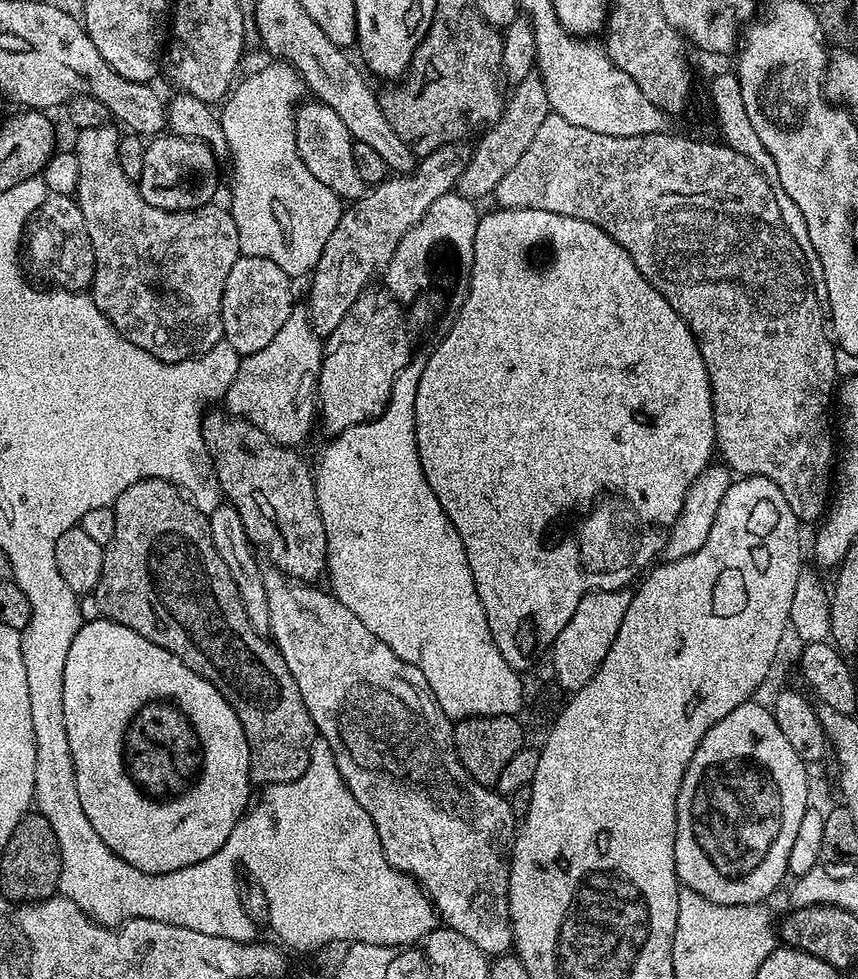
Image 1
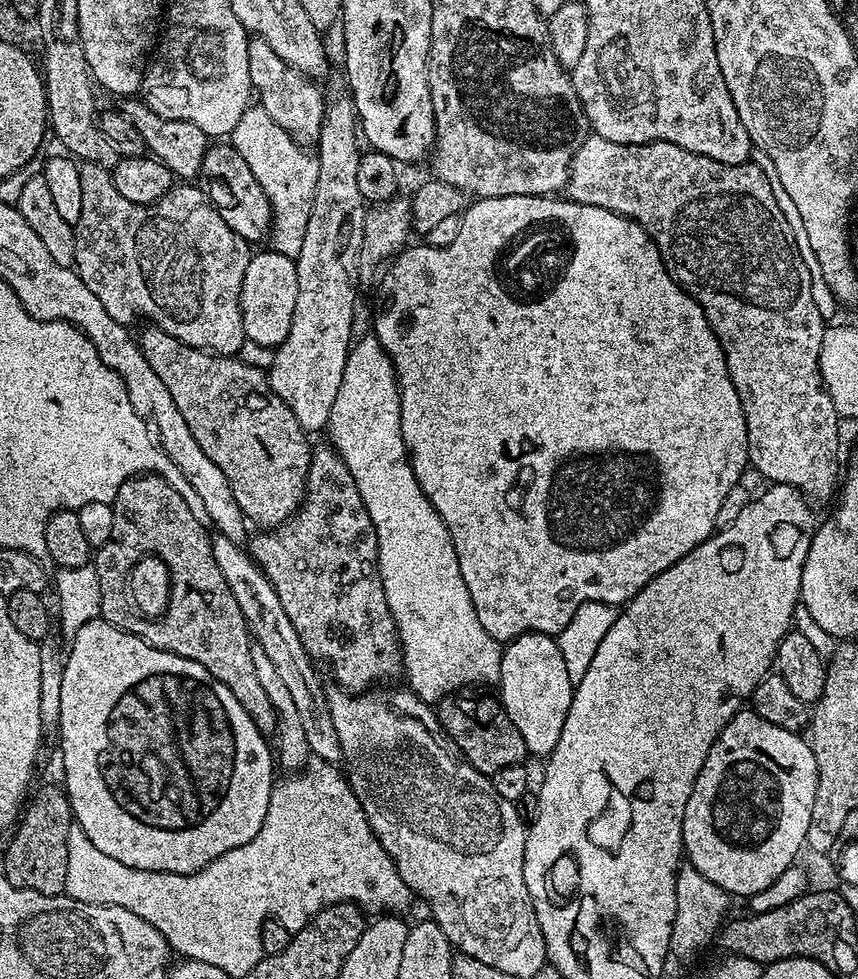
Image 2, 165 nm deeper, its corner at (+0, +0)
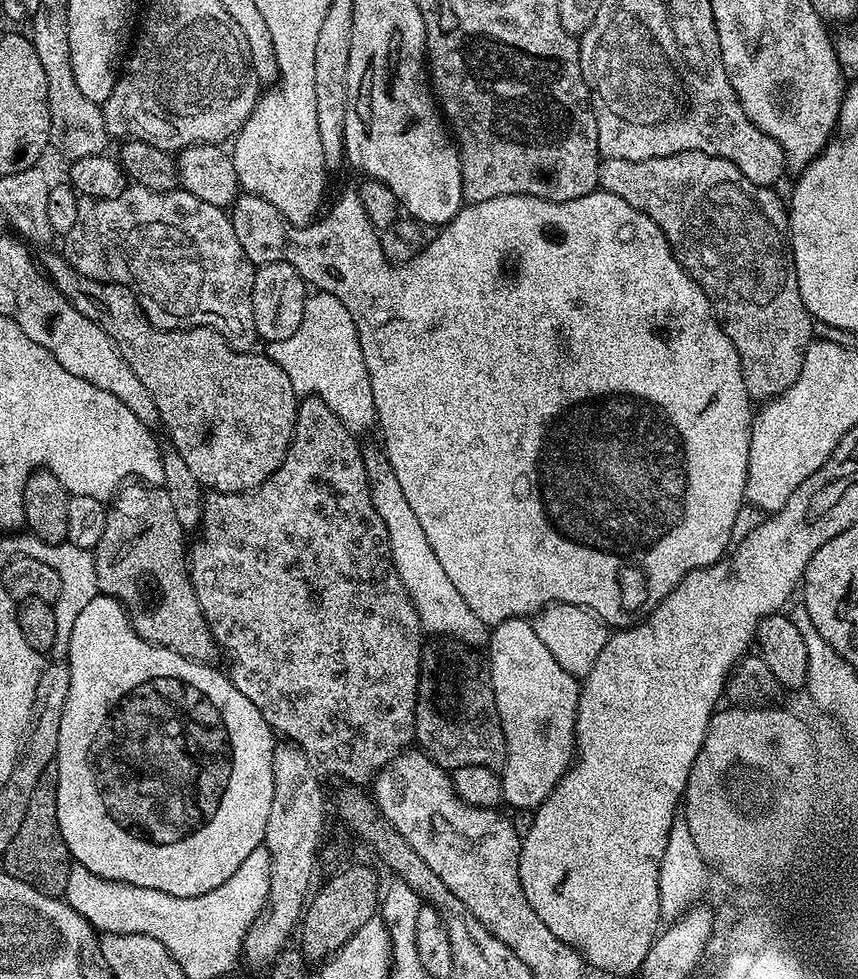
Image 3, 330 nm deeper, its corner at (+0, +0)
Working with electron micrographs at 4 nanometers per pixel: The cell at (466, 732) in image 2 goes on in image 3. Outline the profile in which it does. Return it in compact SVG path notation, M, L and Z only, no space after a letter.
M451 638L436 643L440 644L425 647L420 657L415 743L445 770L462 766L499 769L508 755L489 669L469 645Z

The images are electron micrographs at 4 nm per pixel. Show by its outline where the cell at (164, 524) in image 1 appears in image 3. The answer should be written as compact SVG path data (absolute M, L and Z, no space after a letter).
M143 482L125 483L111 501L102 542L98 542L94 549L97 586L103 595L112 596L128 609L132 629L144 640L162 646L174 654L182 654L182 658L187 660L212 662L218 656L216 637L210 634L208 623L198 606L196 591L192 588L184 537L185 528L179 524L173 503L163 486Z

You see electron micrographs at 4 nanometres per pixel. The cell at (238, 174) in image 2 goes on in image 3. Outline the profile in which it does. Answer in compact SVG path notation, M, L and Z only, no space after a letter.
M355 187L346 189L337 198L336 205L328 213L326 212L311 222L301 223L304 225L299 228L296 225L299 223L293 222L278 210L274 210L274 206L270 206L270 202L266 202L266 198L241 194L232 203L230 219L234 226L234 234L241 244L243 252L246 253L246 258L250 258L253 266L286 262L290 266L294 266L294 270L298 270L298 274L304 279L305 285L311 286L318 292L334 294L334 298L338 298L338 302L342 302L342 306L346 306L346 310L350 310L350 314L354 318L354 326L358 330L358 338L362 346L362 358L366 362L366 370L370 374L370 386L374 394L378 429L380 428L381 434L384 435L382 455L386 457L389 466L394 470L394 478L398 478L398 482L402 486L402 494L406 494L406 502L410 502L418 522L422 525L422 530L426 533L430 547L434 549L434 555L438 557L438 563L442 565L442 570L446 570L450 582L454 582L454 590L458 590L458 594L462 594L462 598L466 598L466 606L470 606L470 610L474 610L474 614L478 614L478 618L483 624L495 626L507 620L524 618L548 607L549 604L577 604L596 613L608 625L609 629L631 628L632 625L640 623L644 617L649 616L676 589L678 582L682 582L682 578L686 578L696 568L709 568L712 564L721 563L725 559L726 553L733 543L732 531L734 530L734 522L738 518L738 510L745 507L746 504L744 487L746 486L754 404L748 398L738 350L734 350L730 338L722 330L720 321L717 320L716 314L712 310L712 303L702 290L702 286L698 286L698 282L692 280L688 272L678 262L678 258L674 258L667 238L649 216L634 210L634 206L630 206L630 202L622 202L622 198L618 198L618 194L610 194L603 190L597 190L591 192L589 196L574 198L561 204L540 200L536 196L486 198L486 202L465 203L461 207L460 213L439 229L440 237L437 240L429 239L426 246L417 251L415 258L409 264L393 266L382 254L380 232L370 222L370 218L366 218L362 198Z

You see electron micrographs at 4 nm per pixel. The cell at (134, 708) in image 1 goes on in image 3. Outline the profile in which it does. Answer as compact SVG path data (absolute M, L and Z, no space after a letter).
M99 594L80 611L70 636L66 663L70 670L70 694L66 694L62 726L58 726L58 750L54 763L58 770L58 826L73 861L107 880L162 890L162 894L174 894L178 898L194 898L222 886L222 882L238 870L250 852L263 845L266 818L270 818L270 802L274 802L272 759L277 741L258 706L254 706L254 702L250 702L250 698L246 698L246 694L242 694L242 690L238 690L225 673L223 676L218 669L212 668L216 666L211 663L187 660L182 658L182 654L174 654L140 637L132 629L128 609L112 596Z

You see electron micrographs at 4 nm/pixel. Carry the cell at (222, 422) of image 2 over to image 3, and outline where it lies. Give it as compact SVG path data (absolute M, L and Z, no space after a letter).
M56 252L46 253L44 256L44 264L42 260L42 268L48 279L52 281L52 285L86 318L98 322L98 326L102 326L102 330L106 330L108 337L116 343L116 349L120 351L122 358L130 366L130 370L134 370L138 382L142 382L142 386L146 386L146 390L150 394L150 398L156 407L159 423L161 425L164 423L168 427L168 436L172 439L171 447L181 456L182 461L186 462L188 469L194 474L195 478L198 478L198 482L205 489L218 492L247 492L249 490L255 490L260 485L266 483L279 470L280 463L286 458L288 448L292 445L292 434L296 431L296 413L298 411L296 391L294 390L294 386L290 386L290 378L286 378L286 370L282 370L282 366L278 366L266 354L260 353L259 356L259 351L233 348L223 334L216 332L212 328L181 328L179 330L169 330L156 327L144 315L140 300L132 289L128 288L125 284L107 284L101 280L86 278L86 274L74 270L74 266L69 264L61 253L60 256Z

